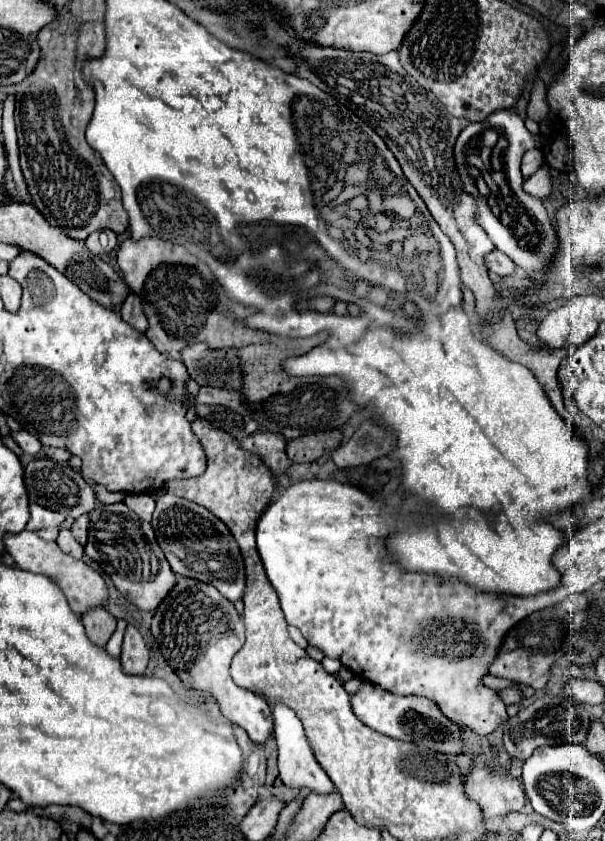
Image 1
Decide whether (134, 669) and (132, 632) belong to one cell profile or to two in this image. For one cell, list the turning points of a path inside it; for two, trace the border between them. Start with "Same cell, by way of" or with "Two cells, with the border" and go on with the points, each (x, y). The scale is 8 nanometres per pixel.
Same cell, by way of (140, 663)

